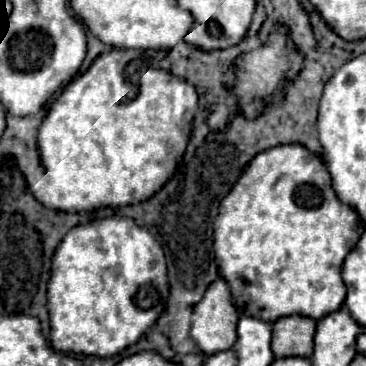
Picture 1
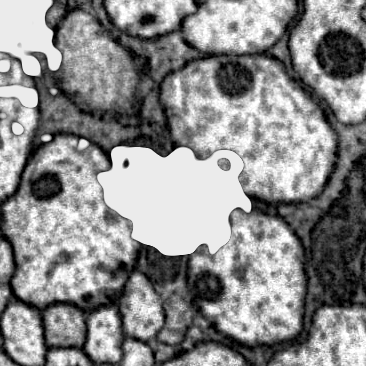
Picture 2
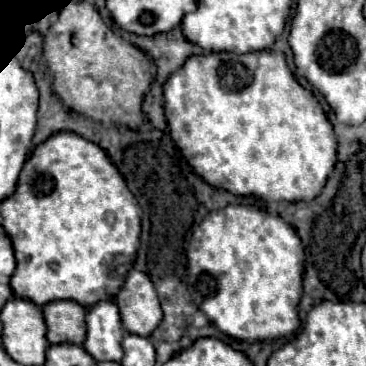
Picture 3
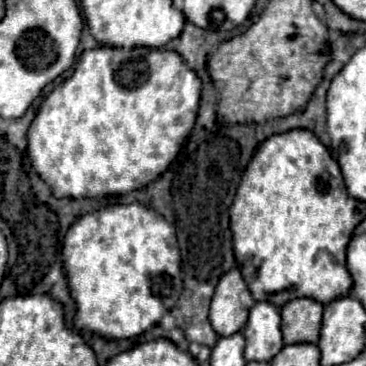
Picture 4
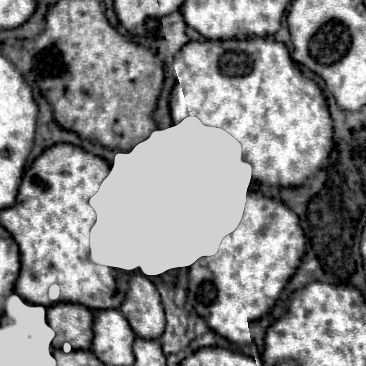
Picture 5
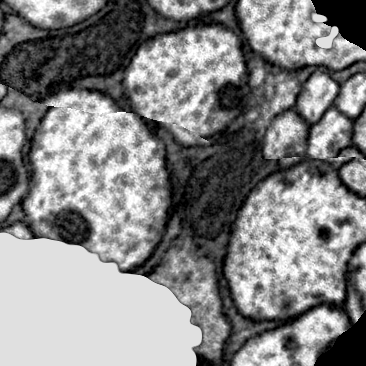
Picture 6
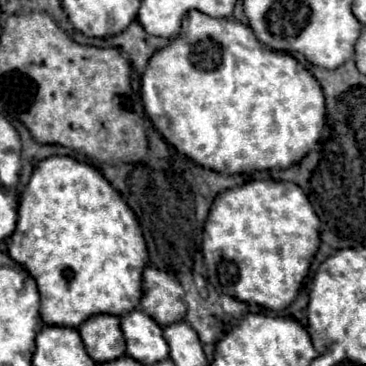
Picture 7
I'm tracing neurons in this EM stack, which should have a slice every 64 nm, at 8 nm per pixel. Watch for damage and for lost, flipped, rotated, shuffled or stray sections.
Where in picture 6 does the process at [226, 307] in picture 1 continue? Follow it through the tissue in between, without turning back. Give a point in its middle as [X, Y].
[286, 135]

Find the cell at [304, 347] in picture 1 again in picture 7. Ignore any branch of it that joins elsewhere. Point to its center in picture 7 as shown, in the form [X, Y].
[102, 335]

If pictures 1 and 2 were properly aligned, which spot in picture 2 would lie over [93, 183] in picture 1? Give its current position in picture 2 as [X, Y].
[263, 175]

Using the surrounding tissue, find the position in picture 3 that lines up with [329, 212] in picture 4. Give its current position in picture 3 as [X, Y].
[31, 212]

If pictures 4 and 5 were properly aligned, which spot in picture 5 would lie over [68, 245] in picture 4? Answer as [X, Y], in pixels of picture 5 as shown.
[298, 237]

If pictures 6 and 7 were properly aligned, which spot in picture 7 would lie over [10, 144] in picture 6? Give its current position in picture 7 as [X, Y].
[311, 47]

